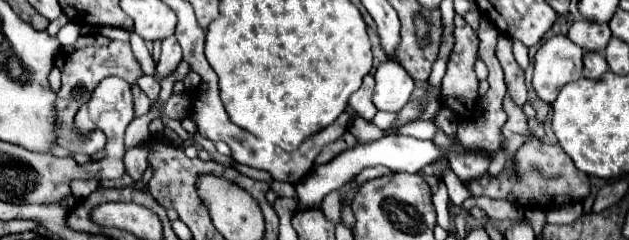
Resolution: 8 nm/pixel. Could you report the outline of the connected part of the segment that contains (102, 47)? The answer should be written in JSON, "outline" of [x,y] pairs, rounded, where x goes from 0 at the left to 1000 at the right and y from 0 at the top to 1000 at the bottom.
{"outline":[[[145,138],[145,146],[129,146],[119,188],[100,196],[97,229],[87,246],[87,271],[97,296],[97,379],[87,421],[87,463],[91,463],[91,554],[94,554],[94,613],[103,613],[113,654],[119,638],[132,646],[148,646],[167,613],[167,563],[161,546],[148,546],[138,579],[122,588],[122,563],[116,546],[116,488],[126,463],[129,438],[135,438],[148,388],[148,371],[157,354],[161,329],[167,321],[192,321],[202,346],[218,346],[218,329],[227,313],[227,288],[218,254],[218,238],[208,213],[208,188],[199,171],[180,171],[164,154],[161,138]]]}

